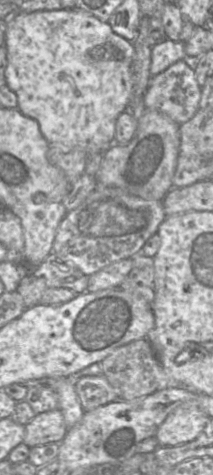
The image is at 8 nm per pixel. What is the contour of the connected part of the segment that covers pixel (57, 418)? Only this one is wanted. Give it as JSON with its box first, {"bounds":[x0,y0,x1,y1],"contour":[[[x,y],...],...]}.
{"bounds":[23,409,68,448],"contour":[[[59,409],[36,414],[25,425],[23,443],[29,448],[48,443],[60,443],[68,427]]]}

